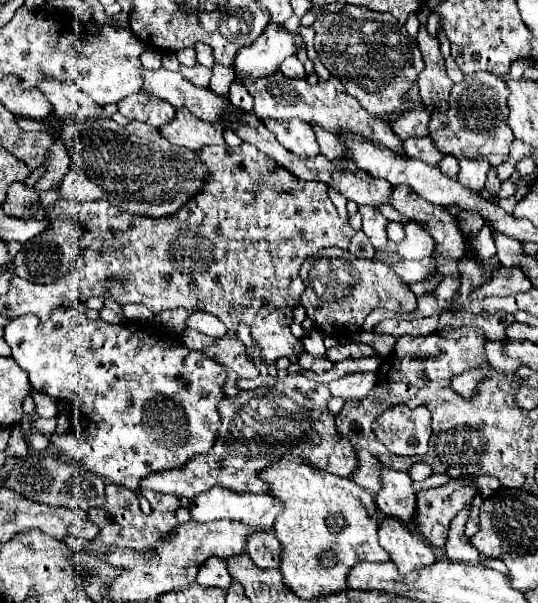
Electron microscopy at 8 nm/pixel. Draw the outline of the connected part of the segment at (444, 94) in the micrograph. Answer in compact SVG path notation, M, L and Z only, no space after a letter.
M420 25L416 41L418 41L418 49L422 53L424 65L426 65L424 71L418 73L418 85L420 85L422 101L426 105L432 103L434 107L446 109L452 81L446 75L444 57L442 57L440 49L438 49L438 39L428 33L426 25Z

